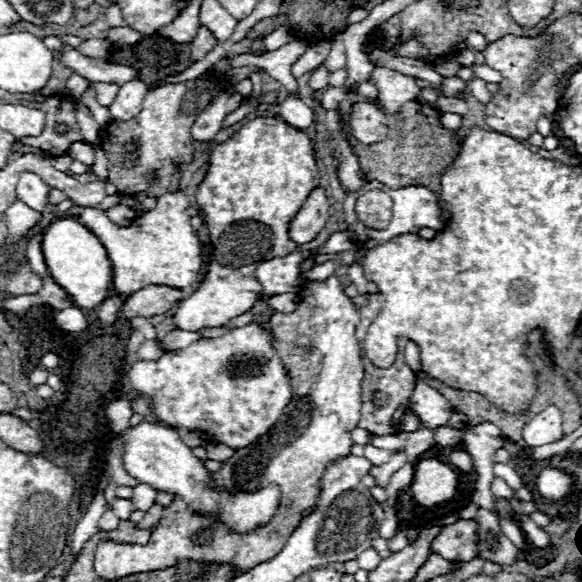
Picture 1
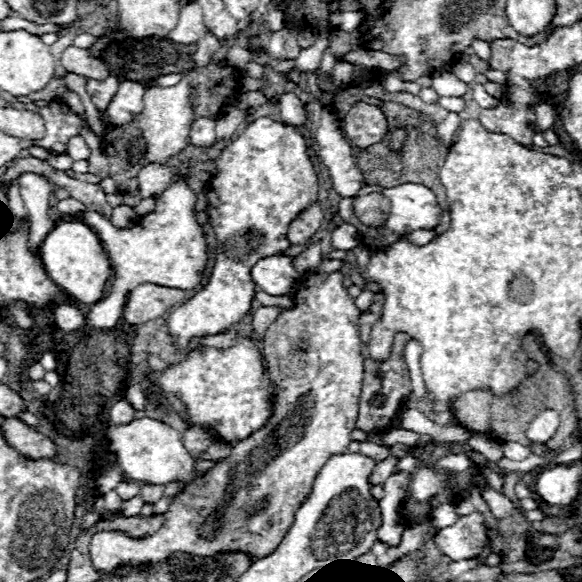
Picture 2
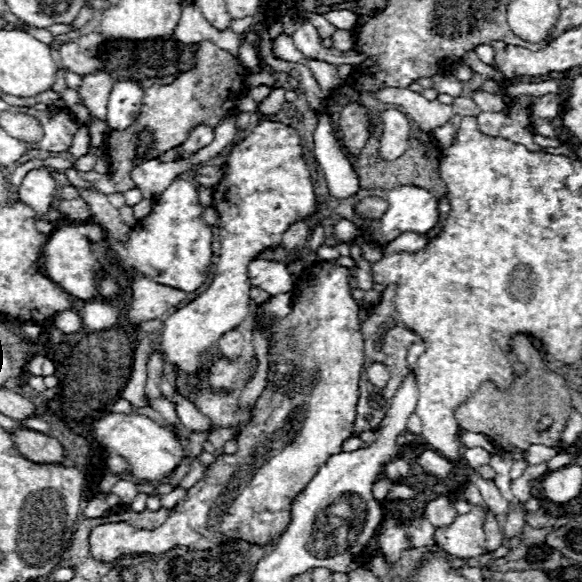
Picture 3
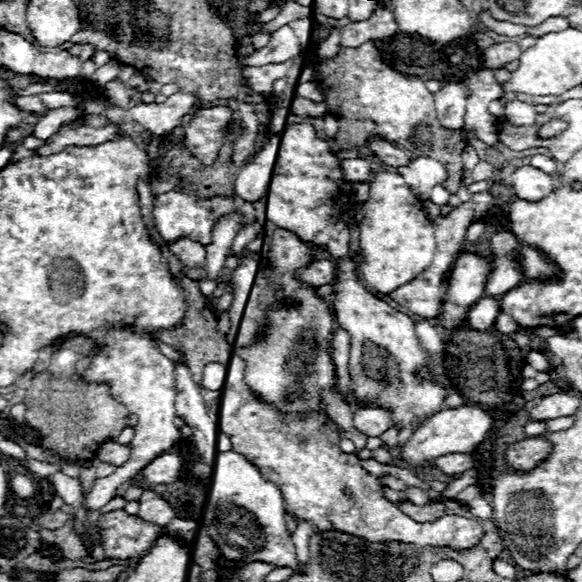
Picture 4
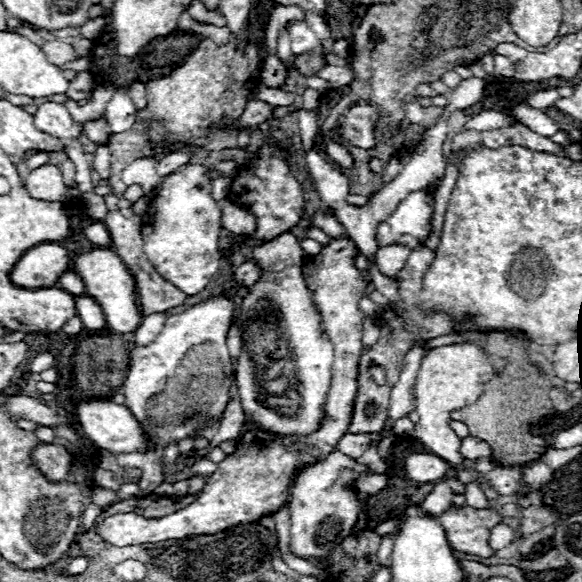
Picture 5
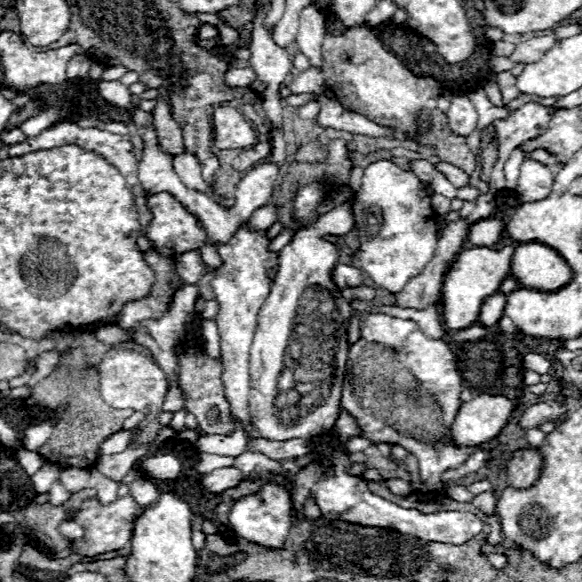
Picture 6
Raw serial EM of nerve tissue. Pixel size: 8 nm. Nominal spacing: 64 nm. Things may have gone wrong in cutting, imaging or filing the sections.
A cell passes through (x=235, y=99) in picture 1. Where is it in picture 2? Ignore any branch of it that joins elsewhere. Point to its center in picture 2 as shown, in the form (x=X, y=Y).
(x=202, y=134)

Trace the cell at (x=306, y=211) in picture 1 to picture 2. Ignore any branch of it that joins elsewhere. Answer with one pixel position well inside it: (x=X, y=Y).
(x=304, y=227)

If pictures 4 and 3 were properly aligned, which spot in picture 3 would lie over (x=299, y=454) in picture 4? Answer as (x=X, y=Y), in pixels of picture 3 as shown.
(x=275, y=455)

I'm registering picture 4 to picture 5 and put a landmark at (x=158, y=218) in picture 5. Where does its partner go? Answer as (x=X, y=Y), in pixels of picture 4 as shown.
(x=415, y=216)

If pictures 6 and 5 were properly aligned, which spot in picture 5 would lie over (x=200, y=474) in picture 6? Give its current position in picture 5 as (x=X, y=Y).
(x=381, y=474)

